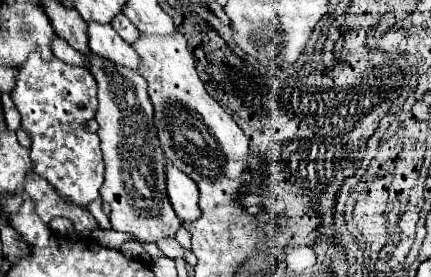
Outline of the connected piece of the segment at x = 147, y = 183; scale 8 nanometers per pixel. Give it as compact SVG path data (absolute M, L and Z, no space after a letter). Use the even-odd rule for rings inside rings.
M85 53L87 69L97 81L99 105L95 119L99 123L99 139L105 161L105 183L101 187L103 201L111 205L111 229L135 235L137 241L155 241L159 237L173 237L181 227L167 201L163 177L163 151L155 137L153 109L147 95L147 81L129 67L117 65L95 53Z

